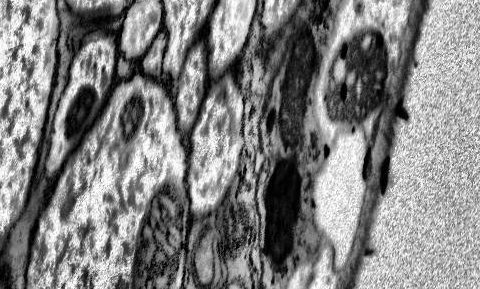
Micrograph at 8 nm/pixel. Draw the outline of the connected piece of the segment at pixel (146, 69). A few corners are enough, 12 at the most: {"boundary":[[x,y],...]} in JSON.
{"boundary":[[161,30],[147,54],[141,58],[141,72],[161,76],[161,60],[167,44]]}

